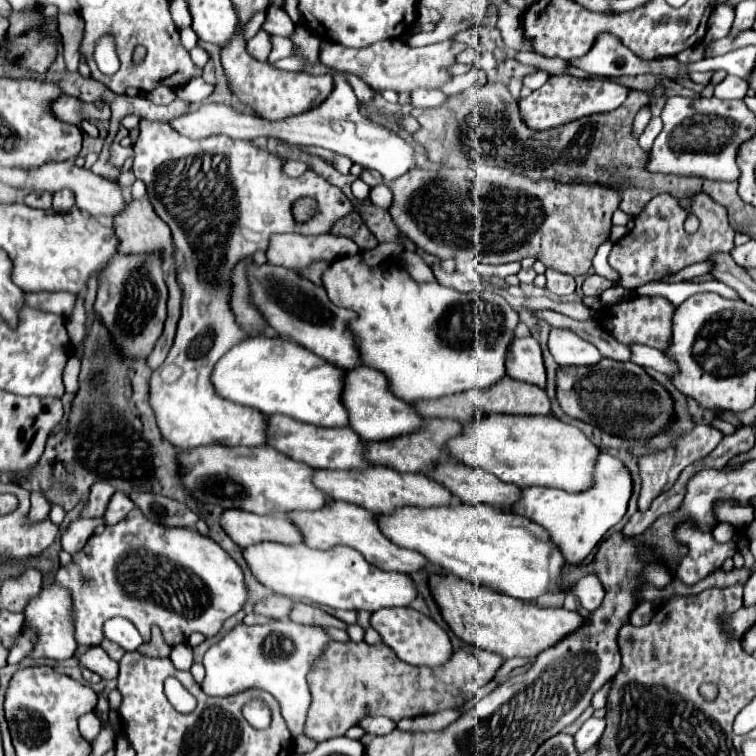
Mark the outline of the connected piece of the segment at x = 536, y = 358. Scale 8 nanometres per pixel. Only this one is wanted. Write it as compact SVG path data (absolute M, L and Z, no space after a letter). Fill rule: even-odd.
M515 338L507 358L507 374L513 380L529 382L545 388L547 374L543 364L543 352L535 338Z

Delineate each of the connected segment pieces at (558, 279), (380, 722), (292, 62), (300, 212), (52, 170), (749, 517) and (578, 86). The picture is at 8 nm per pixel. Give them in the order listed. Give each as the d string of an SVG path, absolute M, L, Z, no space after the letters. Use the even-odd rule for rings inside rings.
M551 268L545 270L545 276L547 276L547 290L551 294L565 296L575 292L575 282L572 276L551 270Z
M367 716L367 718L359 720L357 726L361 726L365 732L371 732L371 734L389 734L391 730L395 730L397 724L383 716Z
M291 56L285 58L285 60L279 60L273 64L275 68L283 68L283 70L293 71L293 72L303 72L305 69L305 60L299 58L299 56Z
M297 198L293 206L293 218L295 222L307 222L315 216L317 202L313 198Z
M65 160L65 162L47 162L47 164L43 164L43 166L39 166L39 168L29 168L27 170L29 172L29 178L27 178L27 182L23 184L25 188L31 188L31 190L41 190L41 192L57 192L57 190L63 190L63 188L67 188L67 190L71 190L71 192L75 192L75 204L85 212L87 210L87 214L91 214L91 216L99 216L99 214L103 214L103 216L117 216L117 214L121 214L125 208L127 208L127 204L129 204L129 200L123 196L123 192L121 192L121 186L115 182L115 180L107 180L107 178L103 178L103 176L97 176L97 174L93 174L91 170L87 170L87 168L79 168L79 166L75 166L71 160Z
M727 500L723 504L715 506L715 516L719 522L729 522L735 528L747 528L753 522L755 506L753 504L733 504L733 500Z
M553 76L541 88L533 90L531 96L519 100L519 114L523 124L529 130L551 130L555 126L563 126L571 120L579 120L583 116L599 114L615 110L627 98L627 86L621 86L609 78L575 78L575 76Z

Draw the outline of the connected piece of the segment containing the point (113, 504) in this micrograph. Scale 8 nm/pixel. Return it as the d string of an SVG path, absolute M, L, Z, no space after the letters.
M115 492L113 498L111 498L111 502L109 502L109 506L107 506L107 512L103 514L105 524L107 524L107 526L117 524L117 522L123 520L133 508L135 508L135 502L131 502L131 498L129 498L127 494Z

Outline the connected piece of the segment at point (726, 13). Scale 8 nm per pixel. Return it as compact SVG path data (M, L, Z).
M717 6L709 18L709 34L713 38L723 38L729 30L731 30L731 24L733 24L733 10L729 10L729 6Z

